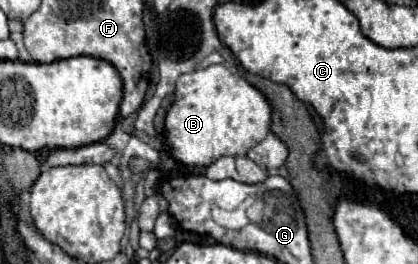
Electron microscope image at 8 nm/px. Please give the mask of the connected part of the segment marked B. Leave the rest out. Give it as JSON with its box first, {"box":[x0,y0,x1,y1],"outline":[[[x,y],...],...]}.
{"box":[166,65,272,167],"outline":[[[210,65],[178,77],[176,97],[166,113],[166,143],[176,161],[208,167],[216,157],[246,155],[270,133],[270,115],[272,109],[266,97],[244,77],[224,65]]]}

